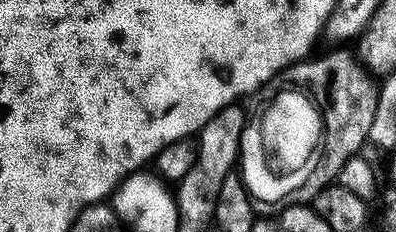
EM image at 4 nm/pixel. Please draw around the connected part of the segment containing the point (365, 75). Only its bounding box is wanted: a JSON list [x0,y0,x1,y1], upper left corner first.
[284,51,379,201]

